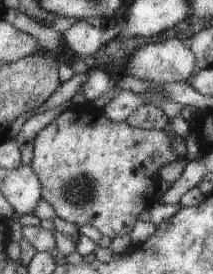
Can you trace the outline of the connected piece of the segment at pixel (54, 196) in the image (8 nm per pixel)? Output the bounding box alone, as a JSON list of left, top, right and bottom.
[30,107,181,239]

